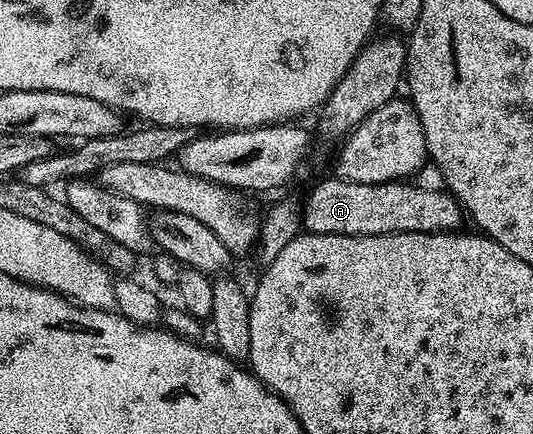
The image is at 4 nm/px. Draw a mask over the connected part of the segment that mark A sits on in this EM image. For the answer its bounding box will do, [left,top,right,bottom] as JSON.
[302,178,462,238]

